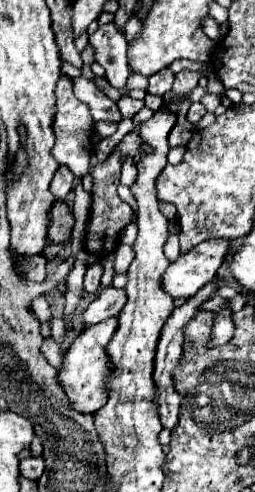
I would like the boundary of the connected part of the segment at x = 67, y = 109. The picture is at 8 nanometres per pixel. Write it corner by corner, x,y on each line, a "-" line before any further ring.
61,76
61,82
57,84
55,94
57,94
57,114
55,114
53,130
55,130
57,142
55,142
55,148
53,148
53,156
61,164
67,164
71,168
71,172
75,174
75,178
83,178
89,170
89,158
91,158
91,152
93,152
93,142
91,142
93,118
89,114
89,108
75,98
73,84
69,82
67,76

